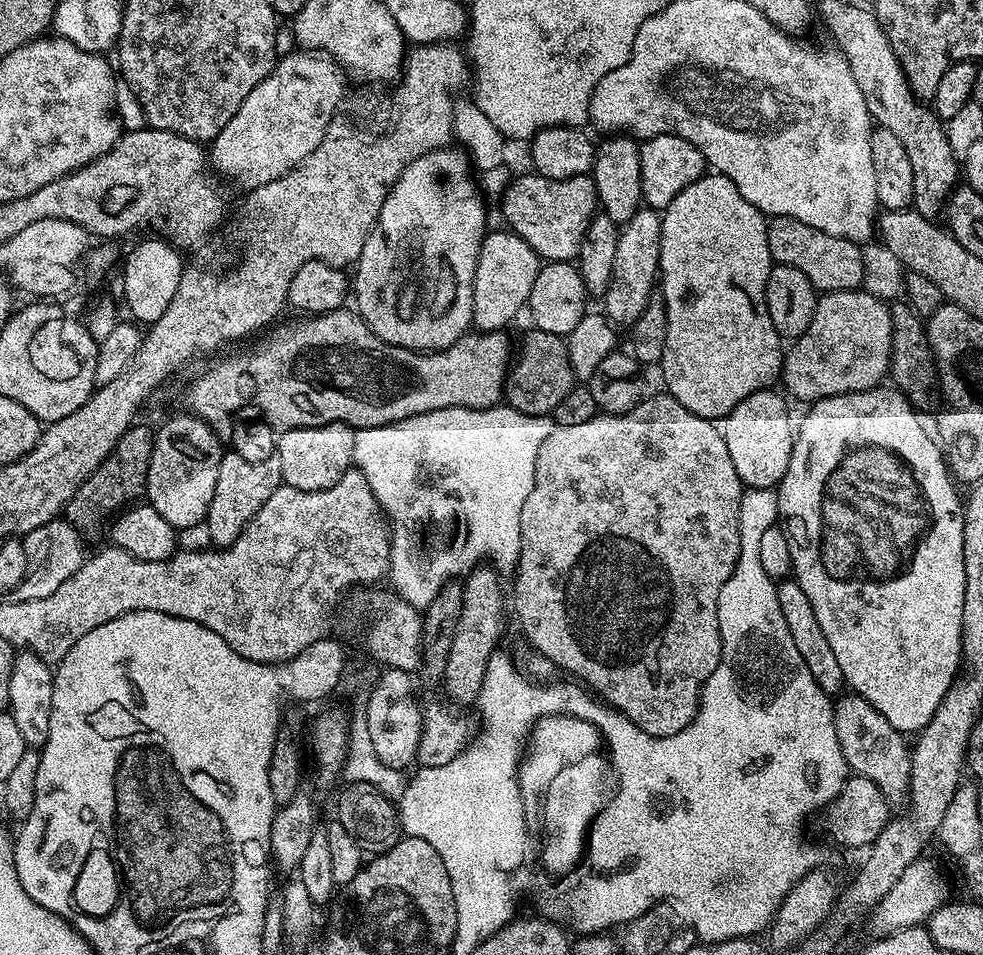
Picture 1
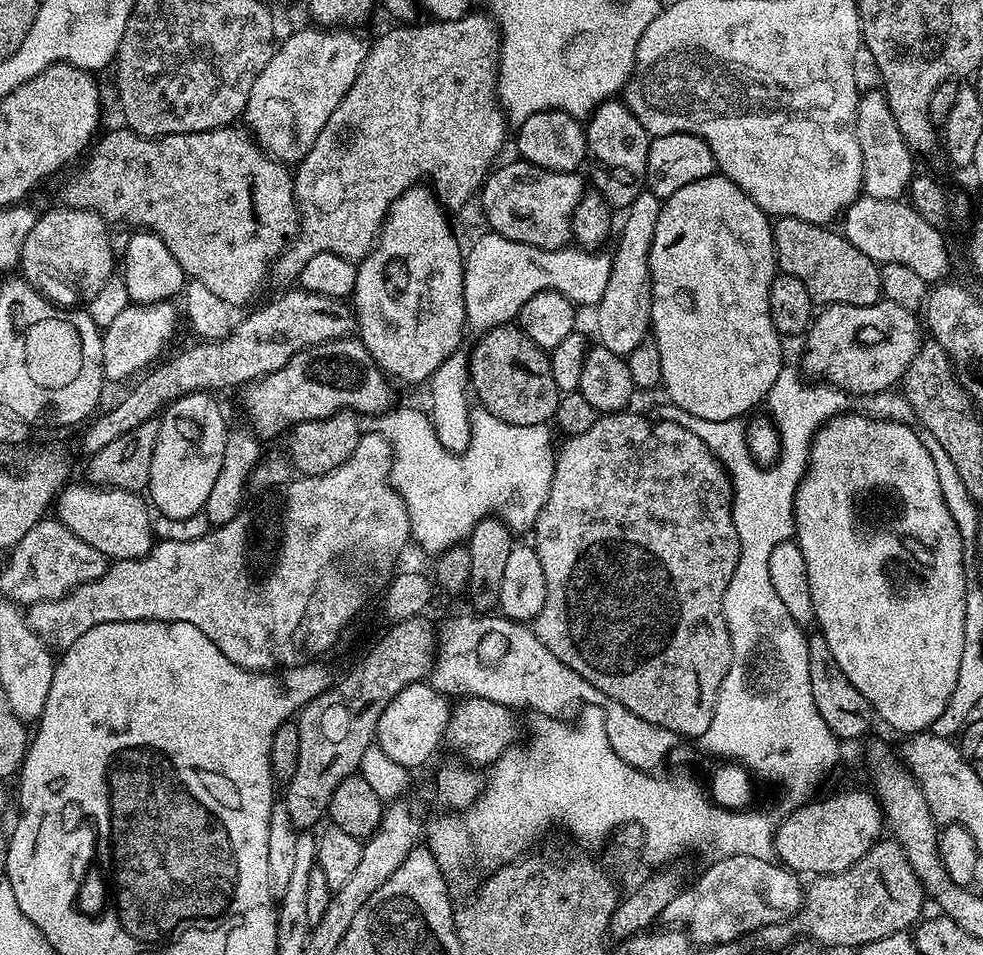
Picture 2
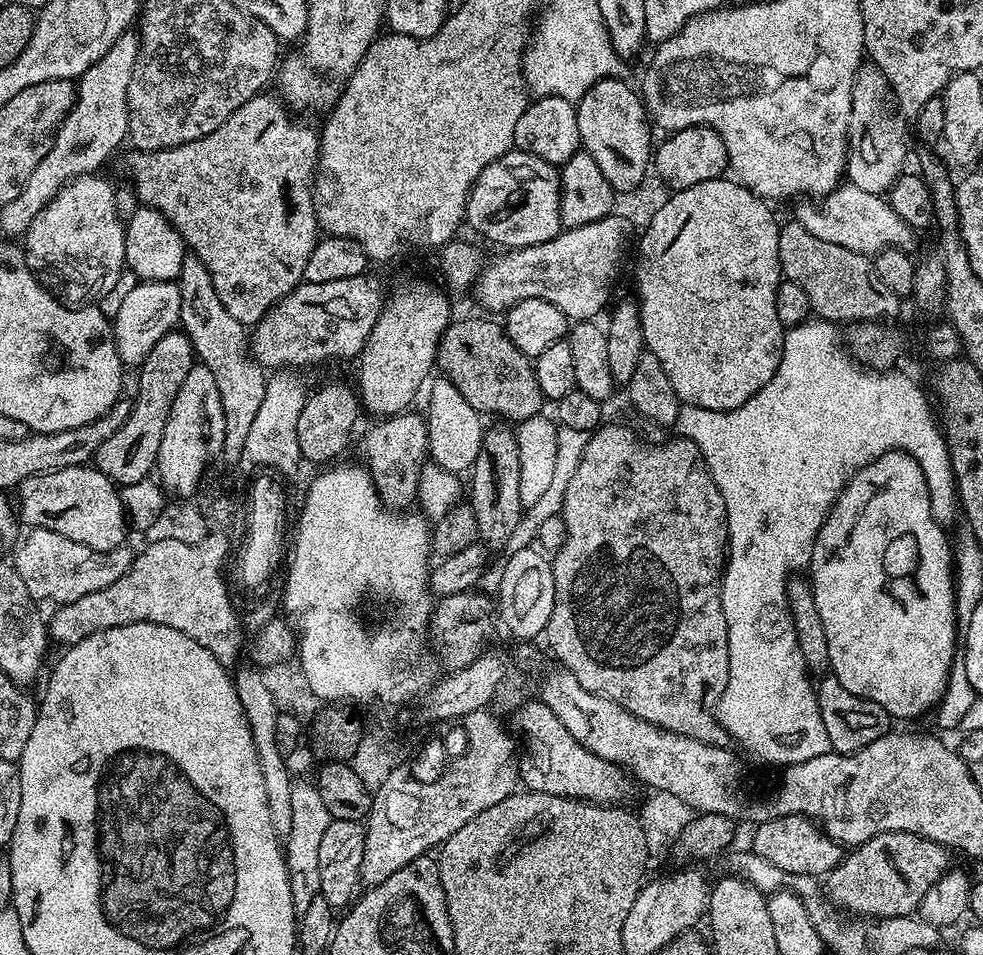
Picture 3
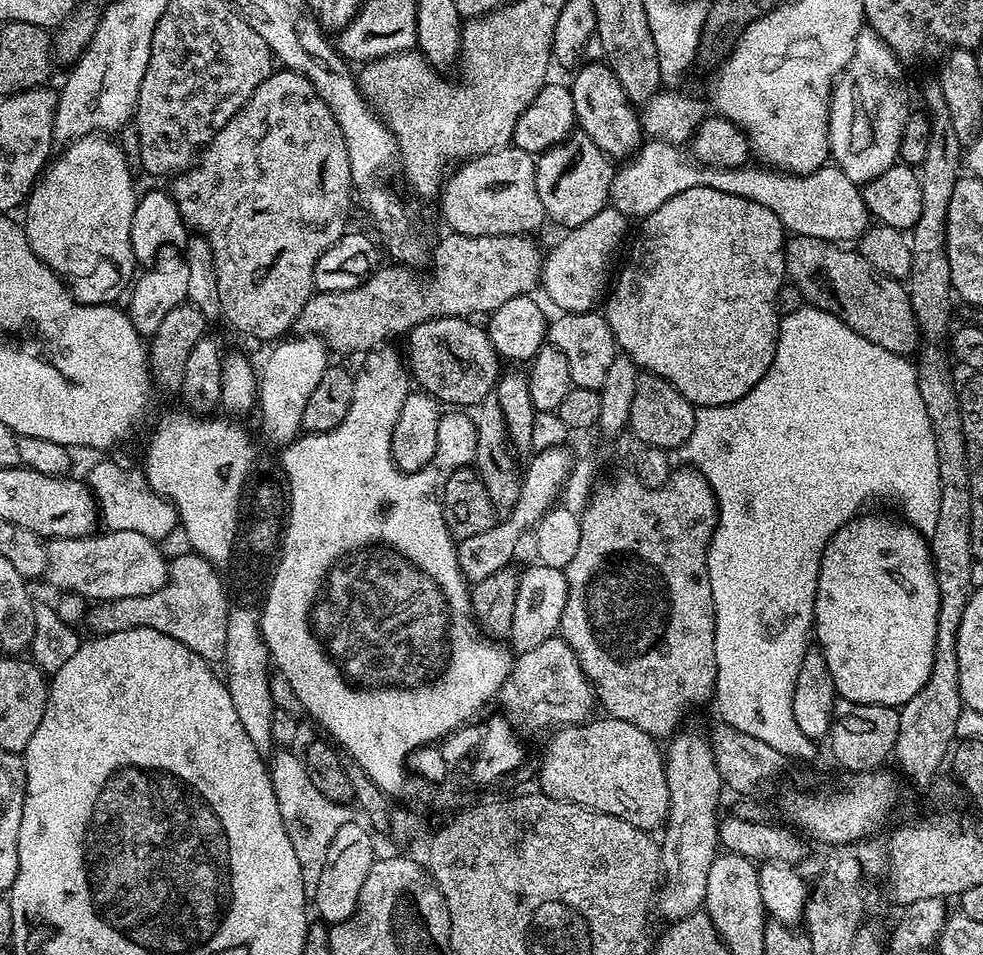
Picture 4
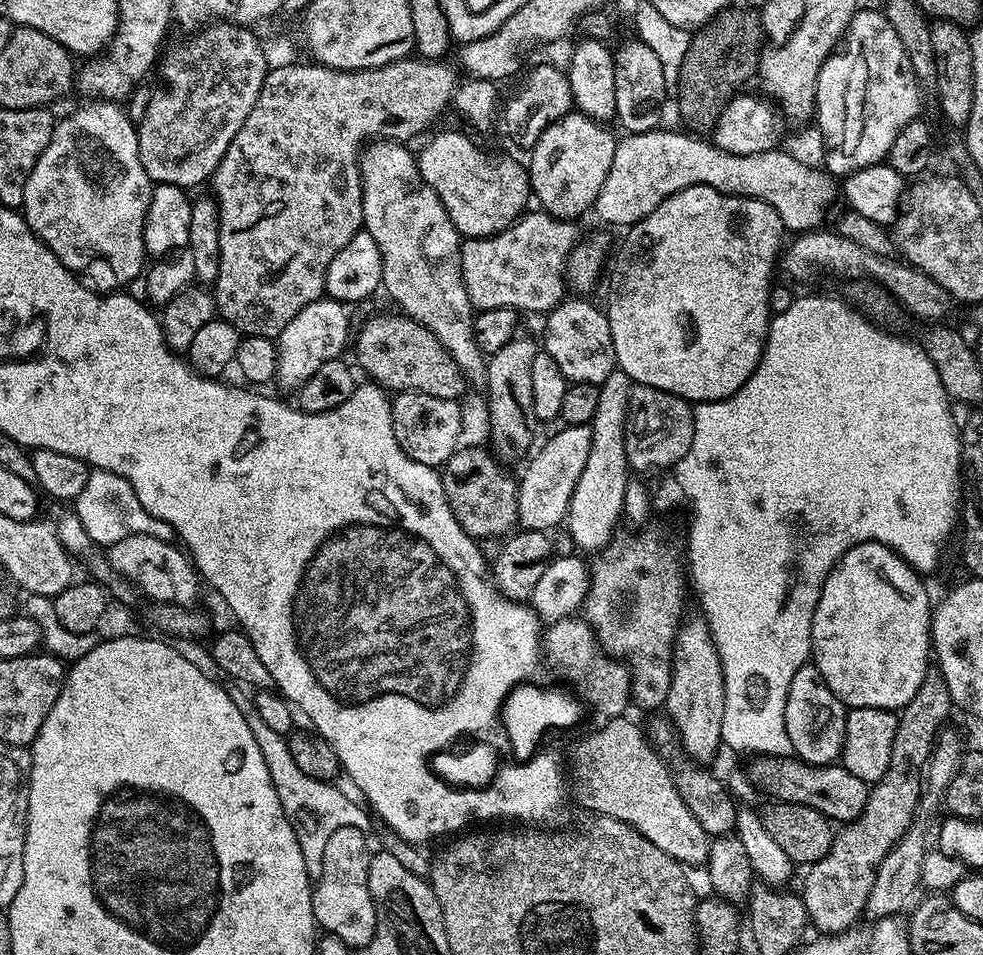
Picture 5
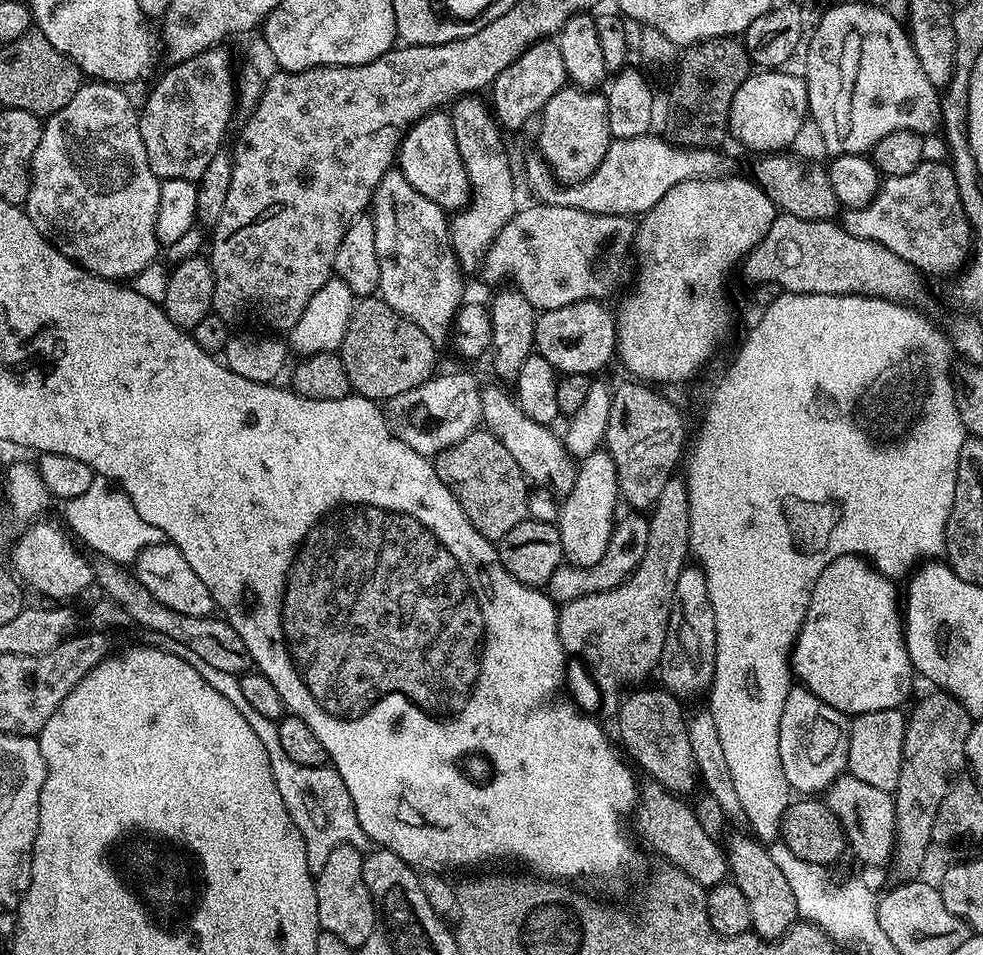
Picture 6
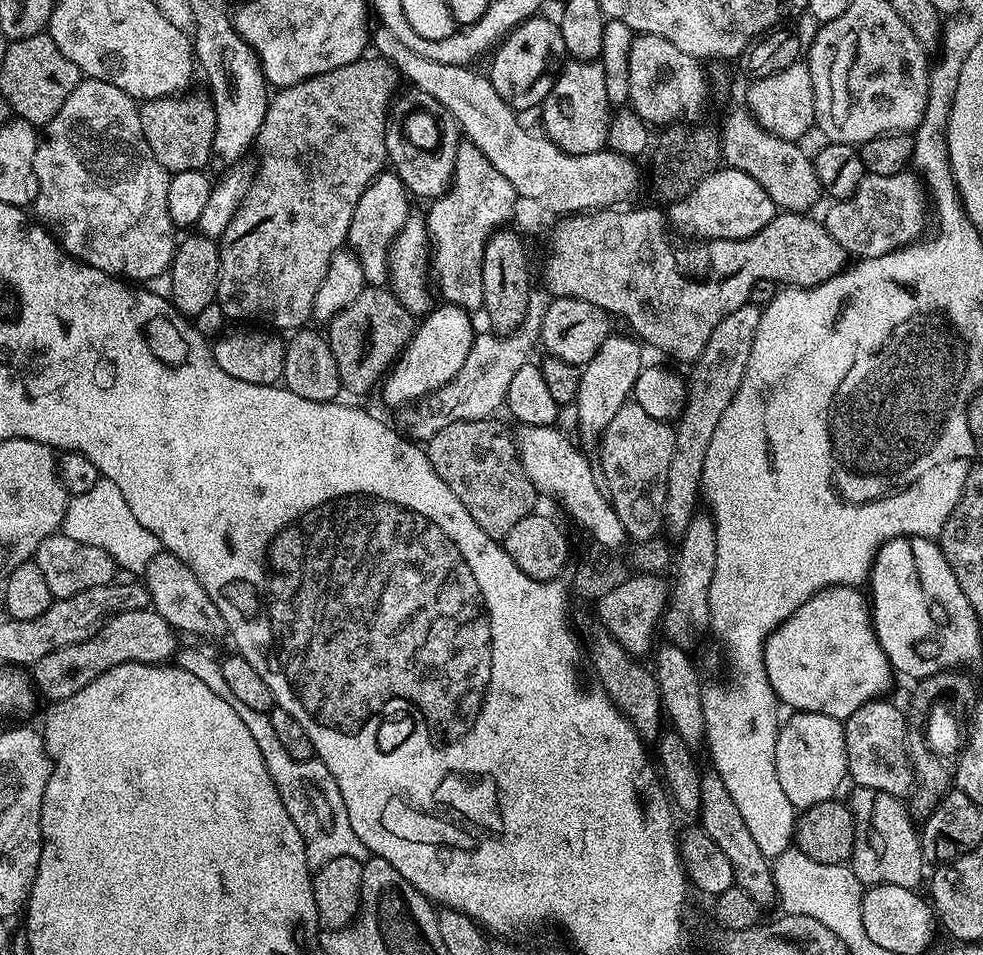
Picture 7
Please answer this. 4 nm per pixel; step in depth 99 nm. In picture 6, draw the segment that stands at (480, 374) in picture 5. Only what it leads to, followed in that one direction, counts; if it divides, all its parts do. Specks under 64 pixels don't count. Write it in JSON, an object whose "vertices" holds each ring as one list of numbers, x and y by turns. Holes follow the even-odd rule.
{"vertices":[[393,170,384,175,376,188,370,215,375,224,380,298,422,329,432,344,443,347,451,337,457,310,465,299,465,277,453,250,449,213,430,202,426,194,418,194,401,172],[496,386,481,387,482,398,481,423,502,442,506,450,513,455,519,468,523,470,531,483,547,486,555,493,565,496,571,491,578,474,577,461,569,454,563,439,556,436,549,425,534,422,517,406,515,397,512,397]]}

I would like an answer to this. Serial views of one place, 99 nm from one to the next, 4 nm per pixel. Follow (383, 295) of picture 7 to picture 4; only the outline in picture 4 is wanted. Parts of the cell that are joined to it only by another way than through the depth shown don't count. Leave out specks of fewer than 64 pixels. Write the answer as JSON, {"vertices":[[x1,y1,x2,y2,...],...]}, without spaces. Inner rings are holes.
{"vertices":[[437,316,434,320,427,320,421,324,415,324,413,328,408,329,406,339,408,339,406,367,411,379,415,383,417,380,420,383,417,385,441,405,479,405,480,401,486,398,486,394,490,394,490,390,496,385,497,379,502,371,501,357,497,356,487,331,481,325,479,328,476,322,473,322,471,319,462,316]]}

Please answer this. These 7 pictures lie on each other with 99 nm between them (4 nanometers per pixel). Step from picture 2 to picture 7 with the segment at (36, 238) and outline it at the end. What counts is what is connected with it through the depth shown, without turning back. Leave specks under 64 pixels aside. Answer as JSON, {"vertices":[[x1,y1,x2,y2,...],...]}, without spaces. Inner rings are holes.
{"vertices":[[81,79,74,94,66,98,62,110,58,110,43,129,32,172,36,176,35,219,51,232,72,259,128,282,147,282,154,274,171,268,178,229,166,207,170,173,160,165,158,158,154,158,142,134,137,101,118,90,118,86,101,80]]}

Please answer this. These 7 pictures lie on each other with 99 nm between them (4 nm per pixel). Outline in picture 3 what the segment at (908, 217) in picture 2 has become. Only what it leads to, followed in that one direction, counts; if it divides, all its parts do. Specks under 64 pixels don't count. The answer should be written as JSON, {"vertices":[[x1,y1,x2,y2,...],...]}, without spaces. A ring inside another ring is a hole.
{"vertices":[[847,182,841,183,832,193,819,202,800,202,794,212,794,218,810,234,826,242,834,242,838,246,846,246,846,250,854,250,858,254,872,258,888,248,911,249,917,233,908,223,902,221,884,196,870,194,859,186]]}

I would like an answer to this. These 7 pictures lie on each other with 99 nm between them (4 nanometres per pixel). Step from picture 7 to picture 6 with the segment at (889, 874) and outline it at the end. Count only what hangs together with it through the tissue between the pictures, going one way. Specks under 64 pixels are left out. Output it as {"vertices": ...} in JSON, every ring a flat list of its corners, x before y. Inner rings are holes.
{"vertices":[[843,774,826,791,827,804,837,815,847,843,850,845,850,852,853,852,862,863,868,868,880,868,883,864,891,865,896,851,896,802,893,793,886,790,878,790,878,786,869,786,862,782,862,778,854,778,850,774]]}

